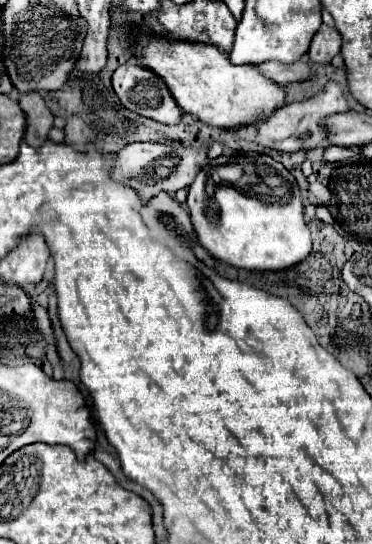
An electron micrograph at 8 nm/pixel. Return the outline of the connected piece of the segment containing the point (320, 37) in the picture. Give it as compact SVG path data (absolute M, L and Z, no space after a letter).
M321 25L319 31L315 33L313 41L311 41L311 47L309 47L307 55L309 55L311 61L329 63L339 53L339 47L341 47L339 31L335 27Z

